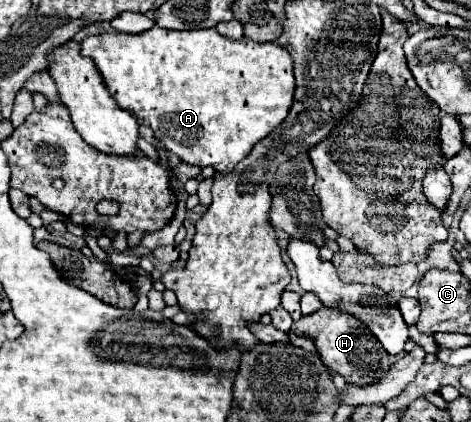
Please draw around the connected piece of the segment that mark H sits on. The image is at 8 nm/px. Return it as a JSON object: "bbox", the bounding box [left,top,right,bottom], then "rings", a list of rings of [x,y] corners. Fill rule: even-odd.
{"bbox":[301,308,389,386],"rings":[[[321,308],[315,314],[301,318],[301,336],[311,336],[317,342],[317,352],[325,366],[333,372],[339,372],[345,382],[355,386],[367,386],[381,380],[389,370],[389,354],[385,348],[373,338],[373,332],[365,328],[363,322],[357,322],[351,314],[343,310]]]}

